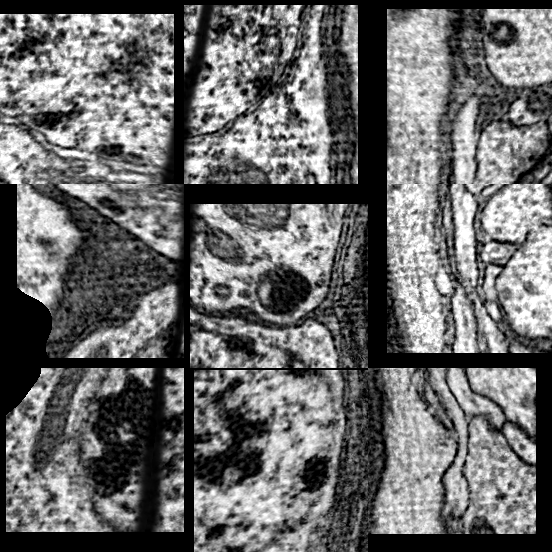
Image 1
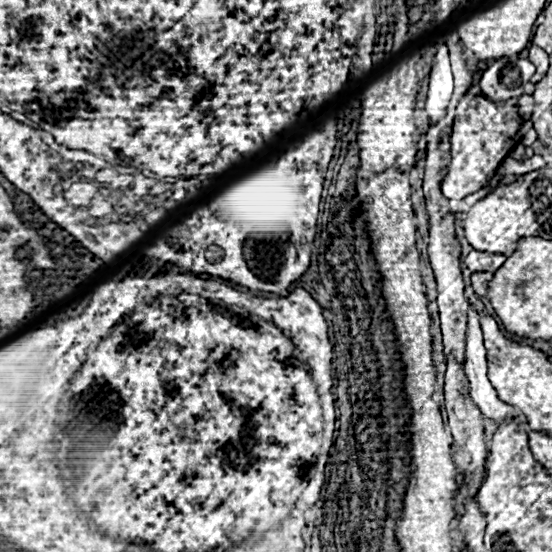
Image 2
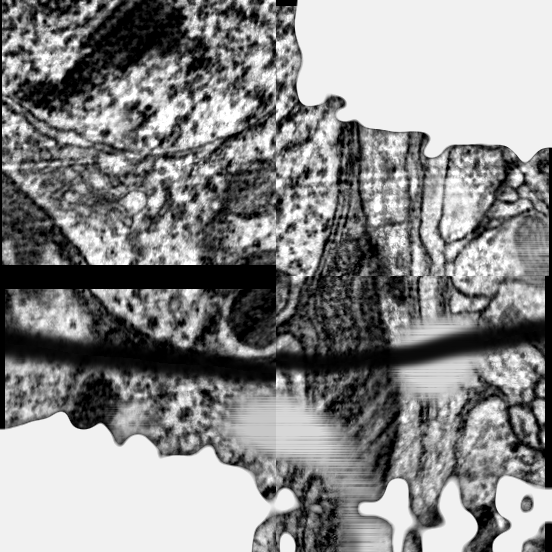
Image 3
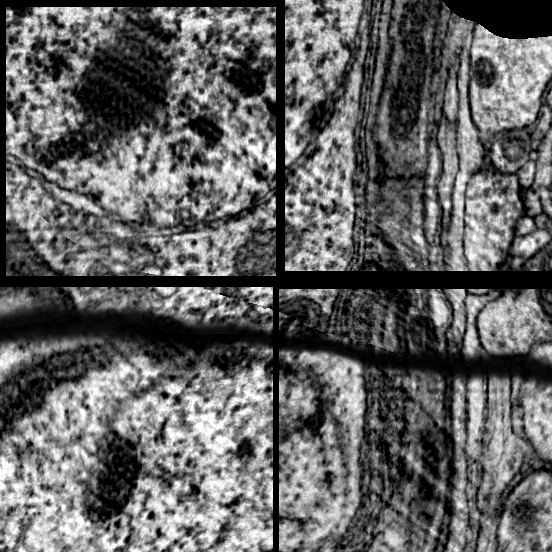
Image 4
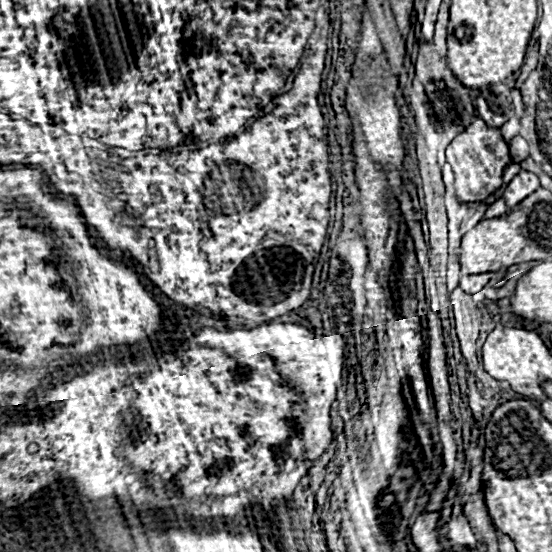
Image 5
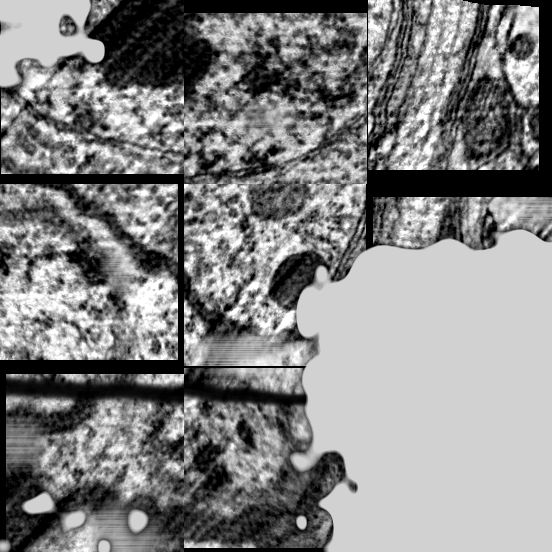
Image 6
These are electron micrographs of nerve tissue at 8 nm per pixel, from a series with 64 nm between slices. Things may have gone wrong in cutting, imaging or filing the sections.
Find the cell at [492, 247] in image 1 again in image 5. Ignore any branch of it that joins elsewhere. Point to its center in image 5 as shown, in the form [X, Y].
[473, 284]

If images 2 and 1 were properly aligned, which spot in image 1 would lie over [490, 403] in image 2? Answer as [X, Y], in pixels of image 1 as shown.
[465, 391]

